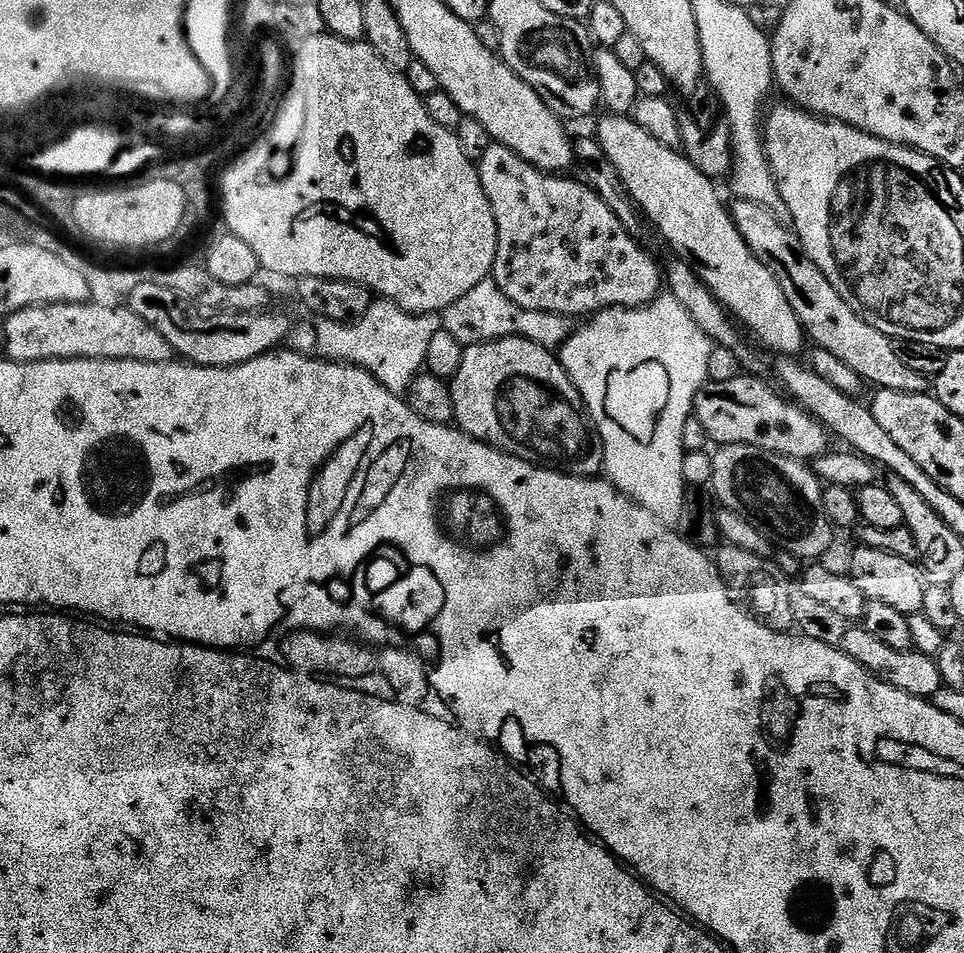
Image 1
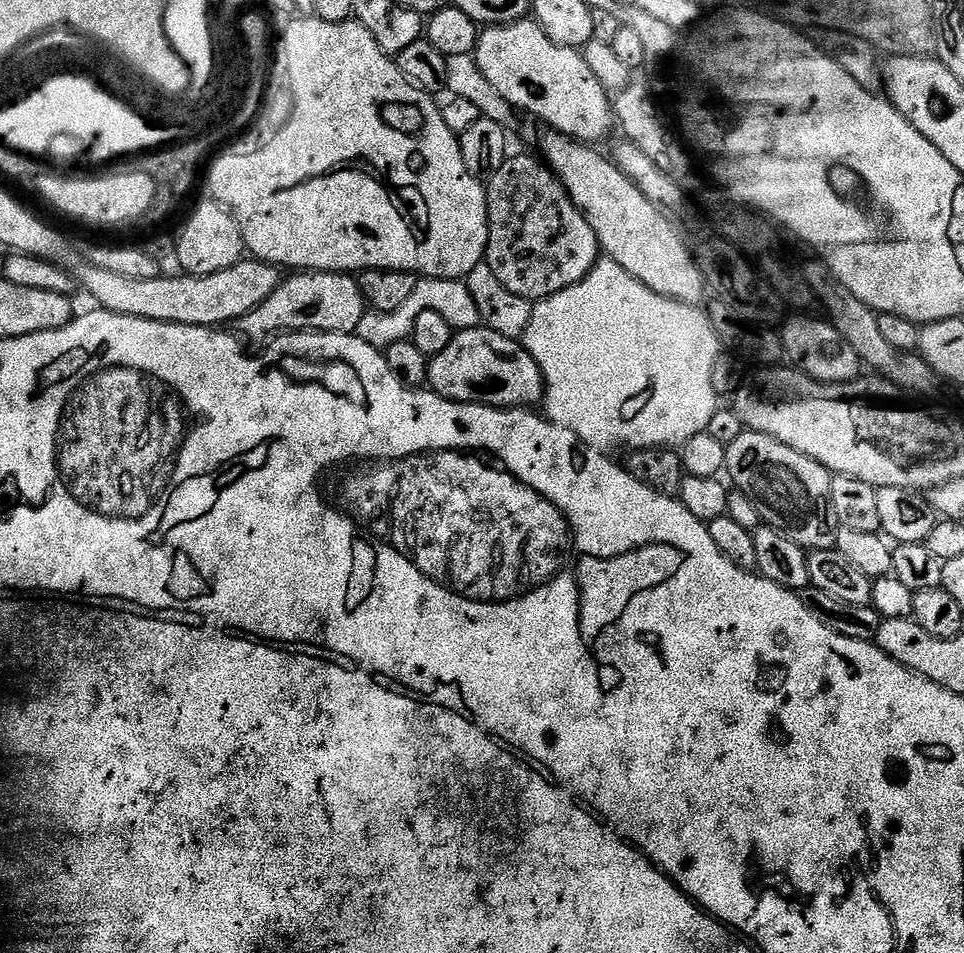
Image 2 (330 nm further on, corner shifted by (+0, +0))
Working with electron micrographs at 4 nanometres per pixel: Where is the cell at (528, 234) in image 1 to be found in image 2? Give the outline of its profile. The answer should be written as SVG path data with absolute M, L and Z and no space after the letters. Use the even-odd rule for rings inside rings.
M509 155L508 161L487 181L488 194L488 250L486 263L494 270L498 282L510 290L510 294L518 294L518 298L526 298L533 302L545 300L586 278L590 270L601 259L600 243L590 230L590 222L574 206L570 194L556 177L556 173L548 167L543 159L535 160L532 156Z

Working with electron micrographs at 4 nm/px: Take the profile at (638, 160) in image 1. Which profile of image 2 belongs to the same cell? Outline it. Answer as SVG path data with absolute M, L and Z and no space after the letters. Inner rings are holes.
M525 18L515 24L498 24L488 26L480 33L480 40L476 44L474 53L482 74L486 74L488 81L494 85L494 90L506 98L513 108L521 113L529 112L537 116L551 131L561 132L564 136L571 136L577 142L589 146L595 145L595 140L604 140L614 132L614 117L612 115L612 100L610 93L594 78L590 66L586 66L583 55L577 49L558 46L541 30L535 19Z

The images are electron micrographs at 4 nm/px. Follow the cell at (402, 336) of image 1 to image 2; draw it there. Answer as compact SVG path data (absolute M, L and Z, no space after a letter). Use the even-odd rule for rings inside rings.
M420 278L417 279L409 300L402 306L398 306L398 310L390 310L389 312L365 311L362 322L356 327L355 335L360 336L362 342L366 342L370 346L387 350L390 346L394 346L396 342L402 342L411 337L414 322L418 322L418 317L425 310L434 310L438 314L442 314L442 318L446 318L446 322L450 322L450 326L454 330L478 328L482 324L478 305L474 303L474 298L471 296L464 280Z

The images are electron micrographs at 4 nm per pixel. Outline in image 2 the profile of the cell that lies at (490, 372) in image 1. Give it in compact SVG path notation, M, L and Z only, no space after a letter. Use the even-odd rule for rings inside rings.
M483 326L457 331L450 346L446 346L442 354L429 359L428 384L431 391L459 404L532 410L544 399L542 370L523 343Z

